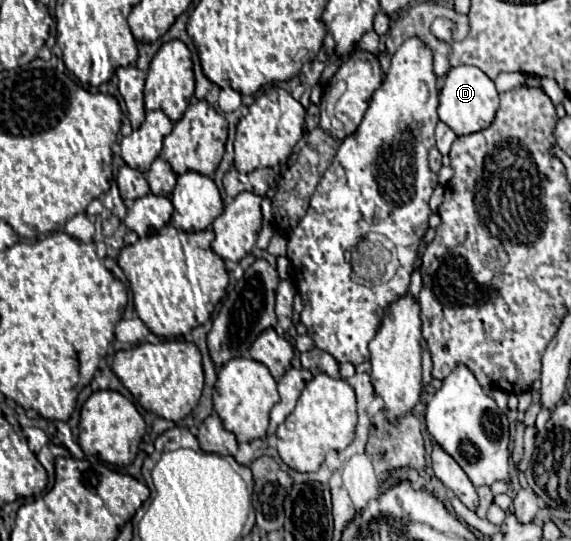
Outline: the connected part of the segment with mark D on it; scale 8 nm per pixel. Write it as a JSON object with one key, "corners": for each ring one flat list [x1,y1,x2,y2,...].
{"corners":[[460,65,448,71,446,83,440,91,440,105,438,105,438,117,444,121,458,137,468,133,478,133,480,129,486,129,492,125,496,117,496,109,500,105,498,91,494,87,494,81,488,79,478,67,472,65]]}

